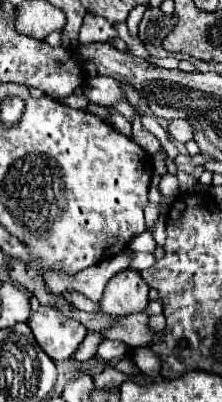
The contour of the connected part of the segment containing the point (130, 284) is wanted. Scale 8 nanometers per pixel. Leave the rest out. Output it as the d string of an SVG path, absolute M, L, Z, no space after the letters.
M122 270L110 278L100 308L104 314L128 316L144 312L148 306L148 284L136 270Z

